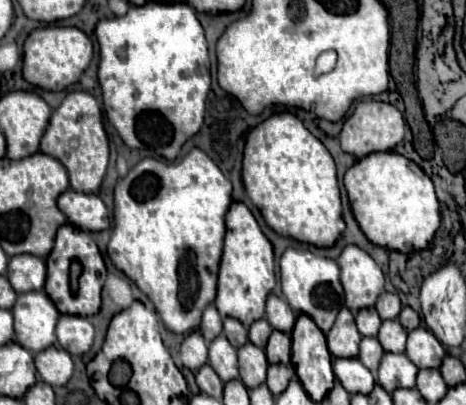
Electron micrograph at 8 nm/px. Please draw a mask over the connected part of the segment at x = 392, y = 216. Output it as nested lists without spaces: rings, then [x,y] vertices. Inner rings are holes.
[[[397,152],[369,154],[357,160],[345,174],[345,188],[363,234],[381,248],[403,254],[425,250],[441,226],[439,200],[431,178]]]

